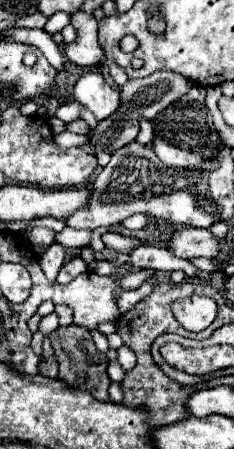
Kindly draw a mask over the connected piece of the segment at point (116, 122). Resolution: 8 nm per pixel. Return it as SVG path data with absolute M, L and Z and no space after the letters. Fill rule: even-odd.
M154 72L146 78L128 80L122 86L122 100L120 100L118 110L112 116L108 116L106 120L102 120L96 130L90 132L92 148L114 152L114 150L126 146L128 142L132 142L138 136L140 118L146 118L146 120L156 118L156 114L160 114L160 110L166 110L172 102L180 100L190 88L192 88L192 82L176 72Z

